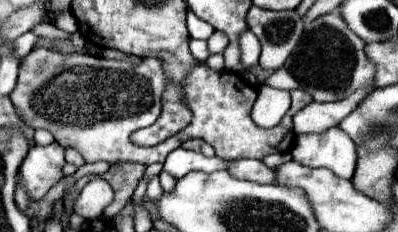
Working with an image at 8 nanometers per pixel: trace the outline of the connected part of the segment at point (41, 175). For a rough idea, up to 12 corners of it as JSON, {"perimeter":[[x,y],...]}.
{"perimeter":[[34,144],[20,184],[42,200],[62,180],[64,148]]}

